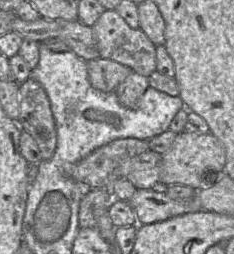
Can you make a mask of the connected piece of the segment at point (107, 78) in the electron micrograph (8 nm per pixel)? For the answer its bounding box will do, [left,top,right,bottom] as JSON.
[87,59,132,92]

